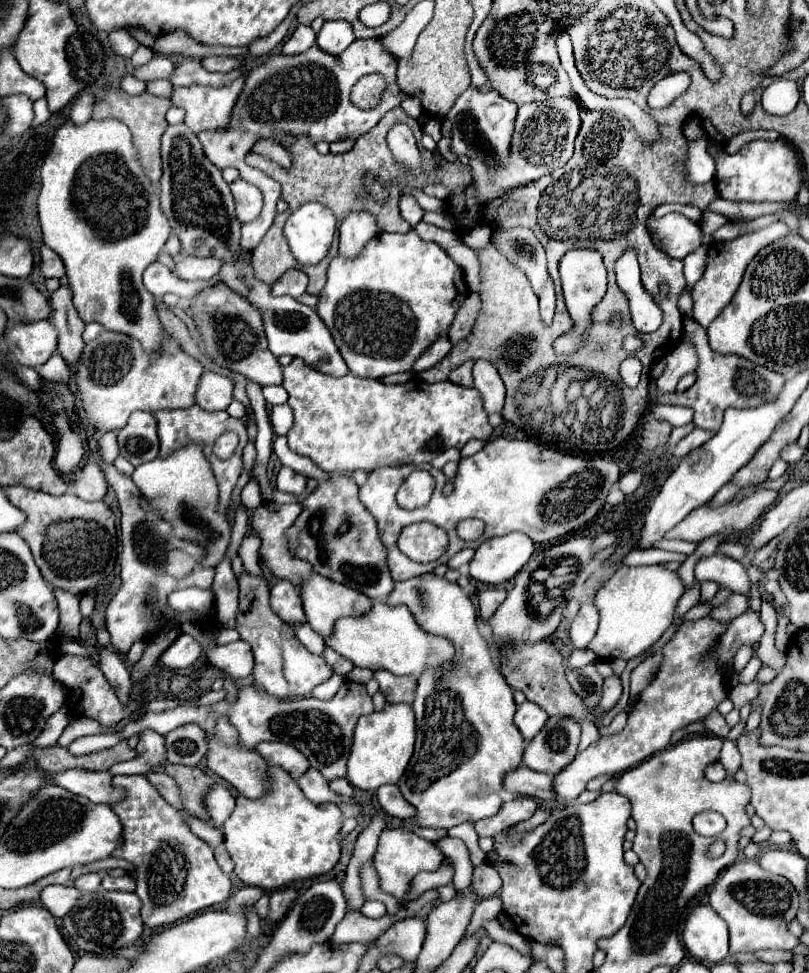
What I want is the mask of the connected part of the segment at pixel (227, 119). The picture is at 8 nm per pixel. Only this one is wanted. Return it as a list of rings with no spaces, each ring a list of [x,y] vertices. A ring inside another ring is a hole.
[[[239,77],[229,87],[175,87],[173,105],[179,105],[187,111],[185,125],[193,133],[201,131],[219,131],[227,129],[231,123],[231,111],[237,103],[237,97],[243,91],[243,77]]]

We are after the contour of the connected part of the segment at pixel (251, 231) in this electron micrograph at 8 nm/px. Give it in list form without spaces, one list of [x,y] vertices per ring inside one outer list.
[[[263,195],[265,199],[265,205],[263,205],[263,211],[259,215],[259,219],[251,221],[251,223],[245,223],[243,229],[241,229],[241,247],[247,249],[247,251],[253,251],[259,241],[263,239],[263,235],[269,231],[277,211],[275,211],[275,205],[277,205],[277,199],[281,195]]]

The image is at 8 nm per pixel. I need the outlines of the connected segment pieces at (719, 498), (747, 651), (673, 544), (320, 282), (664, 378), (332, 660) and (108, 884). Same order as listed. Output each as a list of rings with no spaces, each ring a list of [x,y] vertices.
[[[725,485],[725,487],[711,499],[711,507],[719,507],[719,505],[727,503],[737,491],[741,491],[741,489],[739,489],[739,487],[733,487],[733,485]]]
[[[744,645],[741,647],[734,657],[733,669],[737,672],[741,672],[753,655],[754,650],[752,645]]]
[[[659,541],[655,547],[659,549],[667,549],[667,551],[679,551],[679,553],[685,553],[685,555],[691,555],[695,549],[697,549],[697,543],[687,543],[687,541]]]
[[[335,237],[335,243],[331,245],[331,251],[329,255],[319,263],[319,265],[313,265],[313,267],[303,267],[303,271],[309,275],[309,285],[307,285],[307,293],[311,295],[319,295],[319,291],[323,289],[325,285],[325,277],[327,277],[327,265],[329,261],[337,255],[337,237]]]
[[[681,341],[667,357],[667,369],[663,371],[663,375],[657,379],[657,387],[659,391],[673,391],[677,387],[677,381],[685,375],[685,373],[693,373],[697,369],[697,353],[695,347],[687,341]]]
[[[325,647],[323,657],[325,657],[325,661],[333,667],[333,671],[335,671],[337,675],[347,675],[347,673],[353,669],[353,663],[351,663],[349,659],[345,659],[343,655],[335,653],[331,647]]]
[[[131,875],[125,877],[103,877],[103,889],[113,889],[113,891],[135,891],[135,879]]]

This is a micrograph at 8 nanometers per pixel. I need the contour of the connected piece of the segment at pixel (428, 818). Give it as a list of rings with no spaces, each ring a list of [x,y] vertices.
[[[433,573],[395,583],[395,589],[387,597],[387,605],[407,605],[425,631],[451,639],[457,649],[451,667],[427,671],[427,675],[419,677],[413,703],[417,717],[415,753],[397,785],[401,787],[403,797],[417,807],[417,821],[421,827],[451,829],[465,821],[477,823],[479,819],[493,817],[503,805],[503,777],[521,765],[525,739],[513,723],[513,715],[517,711],[513,689],[499,673],[487,641],[477,631],[475,607],[457,583],[451,583],[445,577],[437,577]]]

